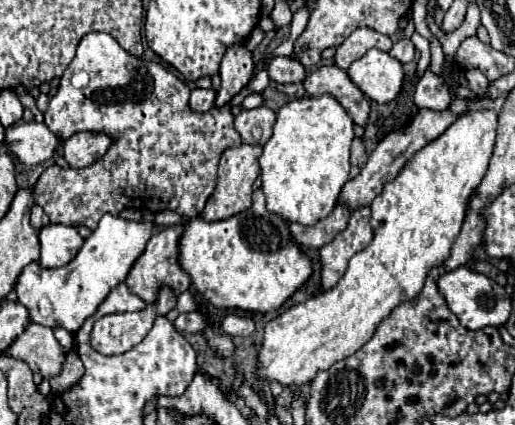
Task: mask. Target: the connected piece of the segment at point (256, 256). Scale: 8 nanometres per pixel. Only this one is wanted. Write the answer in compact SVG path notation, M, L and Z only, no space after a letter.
M261 189L253 191L253 205L229 219L207 223L201 217L185 219L183 235L179 239L179 265L191 277L197 291L219 309L245 309L245 311L275 311L285 299L291 297L311 275L311 261L303 255L301 247L291 241L287 223L265 209L265 195Z

